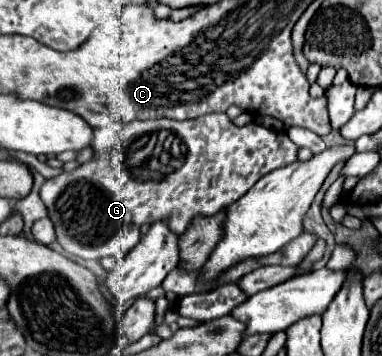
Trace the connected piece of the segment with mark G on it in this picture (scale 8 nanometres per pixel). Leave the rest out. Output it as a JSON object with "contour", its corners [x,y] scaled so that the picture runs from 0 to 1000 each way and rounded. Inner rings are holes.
{"contour":[[[550,317],[487,340],[346,340],[319,351],[298,390],[251,374],[241,413],[241,452],[115,508],[105,559],[141,626],[147,677],[188,716],[251,733],[330,716],[366,677],[366,638],[382,626],[435,621],[461,660],[482,660],[508,610],[555,610],[597,587],[696,486],[780,452],[780,413],[743,368],[702,362],[675,346],[618,357],[592,317]]]}

